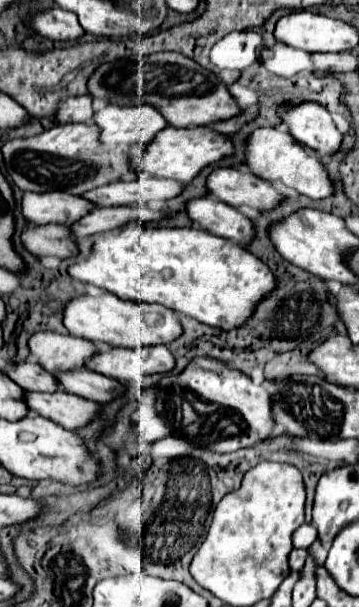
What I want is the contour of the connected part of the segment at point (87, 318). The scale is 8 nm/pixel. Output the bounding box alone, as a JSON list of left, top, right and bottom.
[64,292,182,348]

